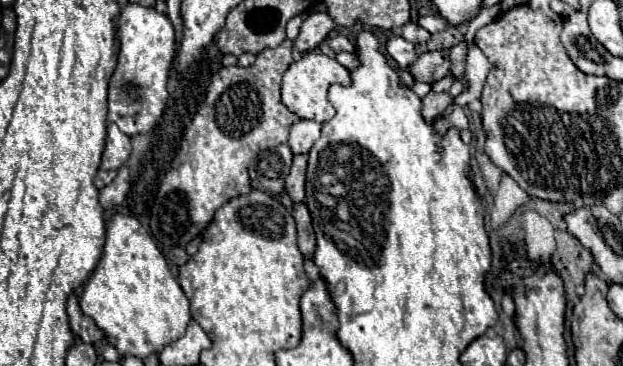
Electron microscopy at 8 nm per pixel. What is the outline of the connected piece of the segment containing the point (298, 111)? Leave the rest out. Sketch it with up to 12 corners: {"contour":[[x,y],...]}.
{"contour":[[306,52],[282,76],[282,102],[298,118],[328,122],[328,88],[350,70]]}

